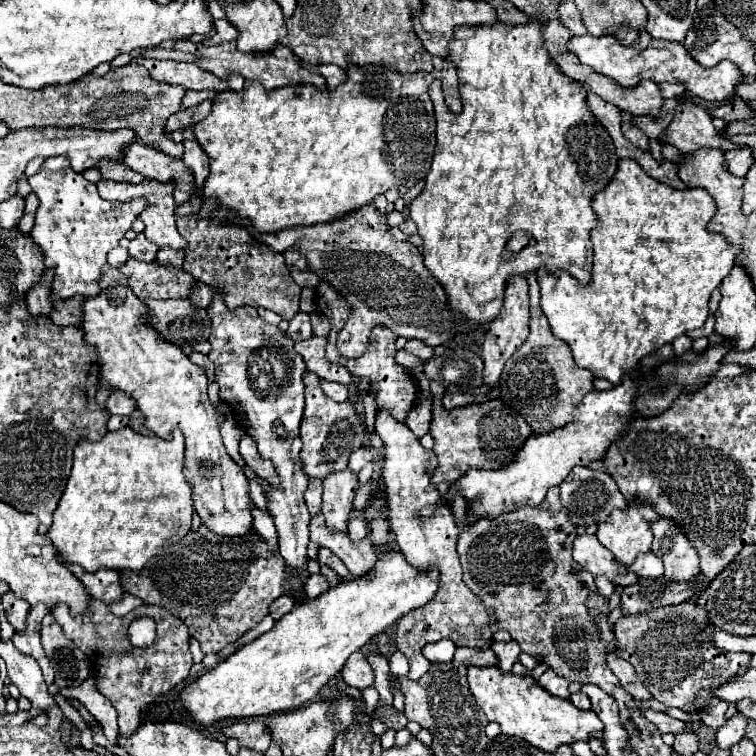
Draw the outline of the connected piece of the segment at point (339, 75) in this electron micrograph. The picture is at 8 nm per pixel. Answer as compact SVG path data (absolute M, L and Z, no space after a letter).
M319 64L319 66L315 66L315 70L317 70L317 74L321 74L327 80L327 86L331 90L335 90L339 84L343 84L343 80L347 76L345 70L341 70L339 66L333 66L333 64Z

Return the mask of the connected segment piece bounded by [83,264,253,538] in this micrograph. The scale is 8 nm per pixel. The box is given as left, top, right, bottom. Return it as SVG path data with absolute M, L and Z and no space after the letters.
M109 264L103 266L103 276L99 280L101 292L97 296L91 296L85 300L83 306L83 330L85 330L85 342L95 346L99 352L99 366L101 366L101 376L113 384L115 388L123 390L131 398L135 398L137 408L145 416L145 426L151 428L157 436L161 438L171 438L171 432L179 428L185 436L185 478L193 486L193 502L195 502L195 512L199 514L203 526L207 530L213 530L219 536L245 536L253 532L253 516L251 516L251 494L249 494L249 480L243 474L243 468L235 464L235 460L227 454L221 434L219 434L219 424L217 424L217 414L209 402L207 396L207 374L201 366L193 364L181 348L167 344L157 336L157 332L149 326L145 326L143 318L147 314L145 304L129 290L127 278L119 272L119 268L113 268Z

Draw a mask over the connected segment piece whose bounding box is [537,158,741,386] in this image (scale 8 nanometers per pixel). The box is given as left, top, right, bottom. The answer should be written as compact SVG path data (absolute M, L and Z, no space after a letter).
M623 158L619 162L619 168L613 176L613 180L609 182L609 186L603 190L603 192L597 192L595 200L593 200L593 212L597 214L599 222L597 226L591 230L591 238L593 244L593 266L591 282L587 286L581 286L573 276L569 276L567 272L555 272L555 274L547 274L545 270L539 270L537 274L537 282L541 286L541 310L543 314L547 316L549 320L549 326L551 326L551 332L563 340L571 352L573 352L573 360L579 368L587 368L593 372L595 378L605 378L609 380L614 386L619 385L625 375L631 376L631 380L637 384L637 378L639 378L639 360L645 356L645 354L651 354L653 350L665 346L665 344L671 344L677 336L693 330L693 328L701 328L703 322L707 320L709 316L709 296L711 292L723 282L723 278L733 270L735 266L735 256L741 252L739 246L733 246L725 240L725 236L721 234L715 234L715 232L709 232L707 230L707 224L709 220L713 218L715 214L715 202L709 194L705 194L705 190L701 188L689 188L689 190L675 190L667 184L661 184L657 182L655 178L647 176L641 166L631 160L631 158Z

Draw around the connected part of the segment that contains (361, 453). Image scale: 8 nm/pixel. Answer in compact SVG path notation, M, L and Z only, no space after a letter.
M361 446L357 452L351 454L351 458L349 458L349 470L353 470L357 474L369 462L373 462L373 450L367 448L367 446Z

